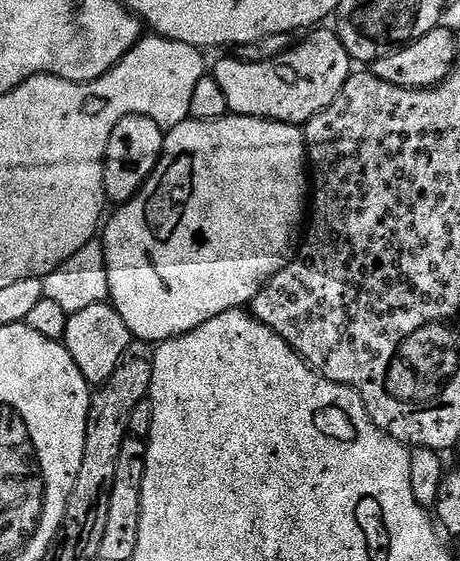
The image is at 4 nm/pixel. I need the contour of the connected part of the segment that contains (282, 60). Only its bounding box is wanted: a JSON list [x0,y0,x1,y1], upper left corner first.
[211,28,351,126]

